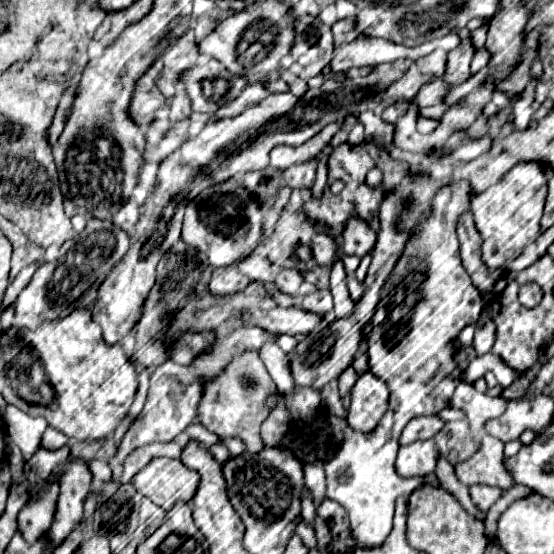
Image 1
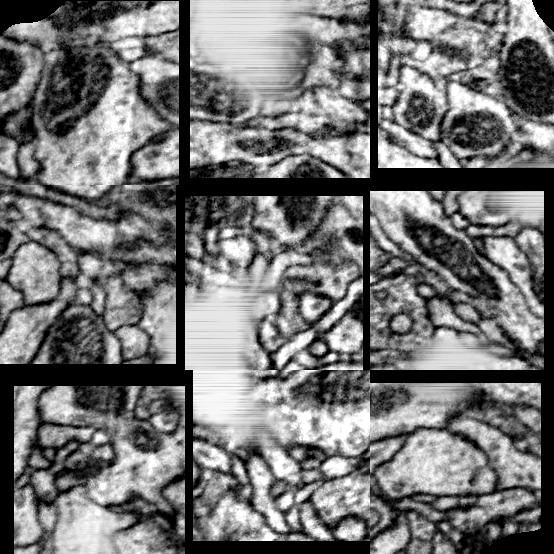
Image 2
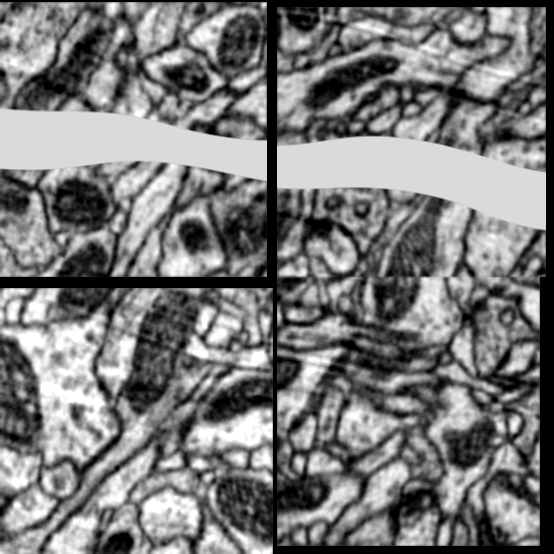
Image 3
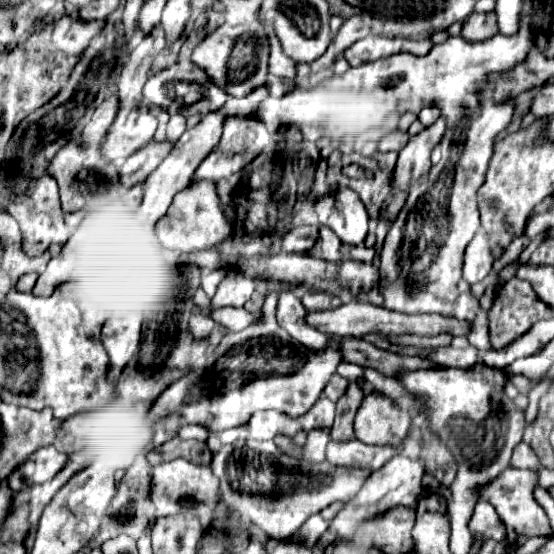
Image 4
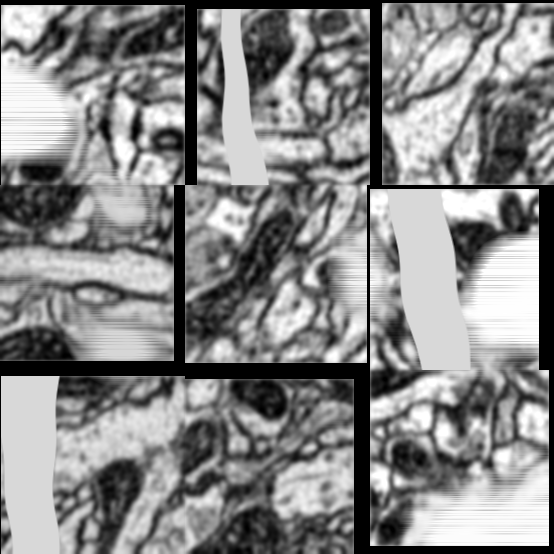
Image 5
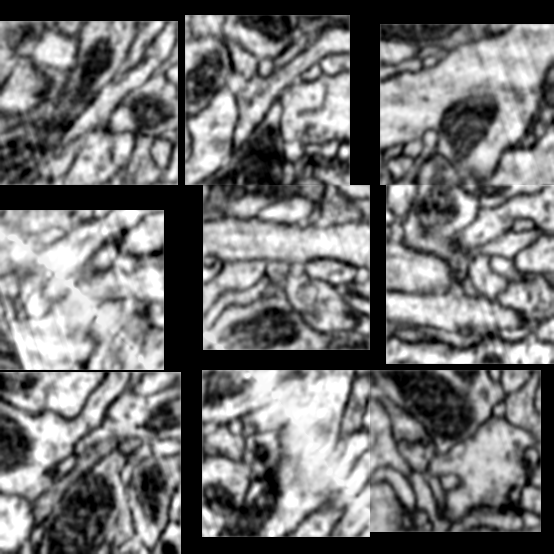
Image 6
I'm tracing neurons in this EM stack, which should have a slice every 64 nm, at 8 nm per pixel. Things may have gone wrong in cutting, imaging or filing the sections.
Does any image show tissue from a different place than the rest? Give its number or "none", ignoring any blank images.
none

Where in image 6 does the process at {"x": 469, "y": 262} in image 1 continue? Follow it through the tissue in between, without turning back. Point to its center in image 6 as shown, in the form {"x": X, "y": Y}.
{"x": 491, "y": 285}

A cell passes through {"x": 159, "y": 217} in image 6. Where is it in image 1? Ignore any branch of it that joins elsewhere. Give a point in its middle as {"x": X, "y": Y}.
{"x": 225, "y": 222}

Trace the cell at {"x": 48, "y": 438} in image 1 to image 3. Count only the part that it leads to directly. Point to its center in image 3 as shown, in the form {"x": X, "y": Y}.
{"x": 64, "y": 480}

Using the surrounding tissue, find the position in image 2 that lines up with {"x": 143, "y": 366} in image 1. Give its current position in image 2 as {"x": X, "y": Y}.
{"x": 127, "y": 193}

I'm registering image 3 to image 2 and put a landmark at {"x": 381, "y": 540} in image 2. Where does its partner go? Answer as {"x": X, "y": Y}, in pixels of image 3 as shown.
{"x": 534, "y": 311}

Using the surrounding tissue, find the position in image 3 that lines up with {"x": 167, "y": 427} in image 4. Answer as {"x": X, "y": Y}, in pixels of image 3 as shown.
{"x": 160, "y": 459}

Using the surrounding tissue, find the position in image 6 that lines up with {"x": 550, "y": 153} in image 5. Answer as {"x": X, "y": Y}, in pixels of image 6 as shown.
{"x": 216, "y": 304}

